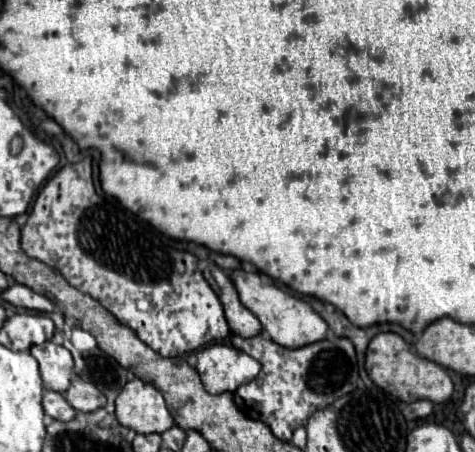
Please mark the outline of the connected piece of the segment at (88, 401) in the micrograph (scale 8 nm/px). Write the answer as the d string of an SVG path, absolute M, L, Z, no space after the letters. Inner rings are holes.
M73 380L71 388L65 392L65 398L77 412L95 412L107 404L103 392L95 384L83 380Z

